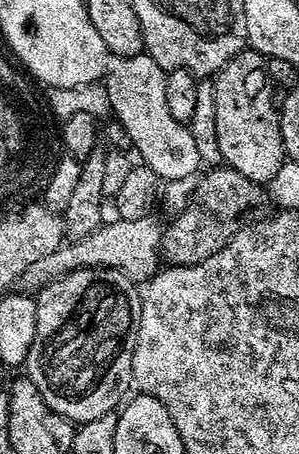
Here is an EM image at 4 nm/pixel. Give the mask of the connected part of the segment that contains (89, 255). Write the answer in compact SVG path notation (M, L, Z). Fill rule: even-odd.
M153 215L141 216L135 220L114 218L111 219L111 224L110 221L103 223L102 227L88 234L88 238L63 243L61 248L52 250L52 254L32 262L32 266L28 266L24 274L20 274L16 283L17 291L37 294L41 288L48 286L56 278L81 268L115 268L124 273L129 280L135 282L151 280L160 268L163 230L163 225L157 224L154 219Z

